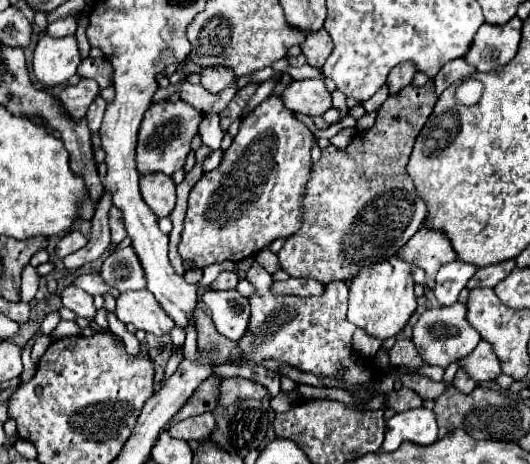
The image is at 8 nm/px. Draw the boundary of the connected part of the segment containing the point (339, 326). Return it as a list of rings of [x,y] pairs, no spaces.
[[[257,262],[251,265],[247,279],[257,293],[249,297],[251,317],[245,335],[231,353],[233,365],[255,367],[263,359],[275,359],[279,363],[287,363],[317,377],[343,377],[349,383],[373,381],[373,367],[363,365],[351,345],[351,335],[355,327],[345,317],[349,289],[343,281],[329,283],[327,293],[323,297],[281,295],[273,293],[272,275]]]

